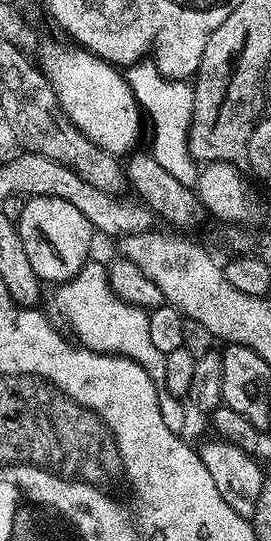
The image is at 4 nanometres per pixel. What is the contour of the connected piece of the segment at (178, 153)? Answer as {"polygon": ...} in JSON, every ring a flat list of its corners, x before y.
{"polygon":[[140,60,130,67,125,74,128,85,131,86,133,96,139,102,139,109,145,115,146,121,151,126,151,146,149,152,157,160,157,164,161,164,161,168,165,168,165,172,170,172,174,178,181,180,181,184,194,187,199,180,200,167,189,152,189,144,187,137,189,136,189,128,191,127,191,117,193,116,193,100,195,99,195,91,186,81,168,80,159,72,158,66,151,60]]}

